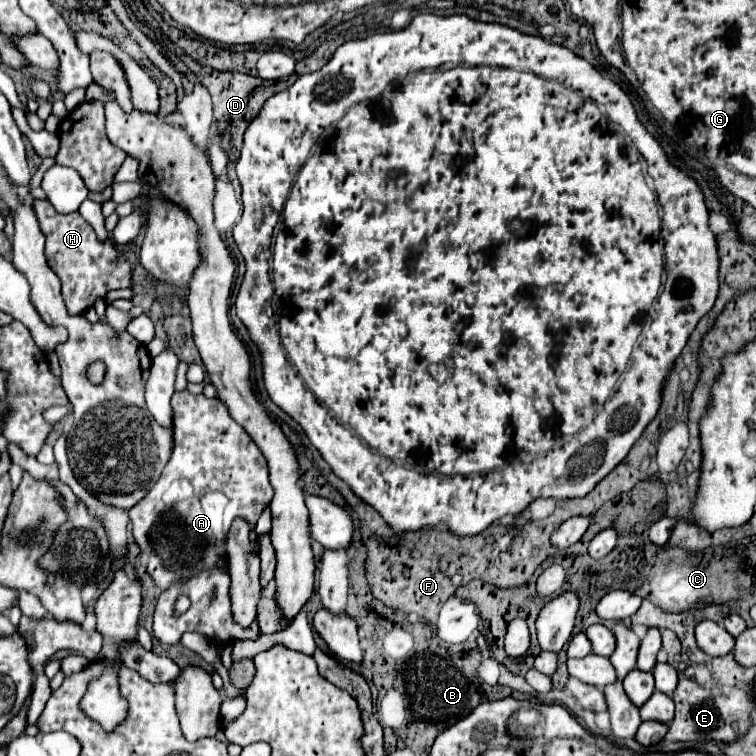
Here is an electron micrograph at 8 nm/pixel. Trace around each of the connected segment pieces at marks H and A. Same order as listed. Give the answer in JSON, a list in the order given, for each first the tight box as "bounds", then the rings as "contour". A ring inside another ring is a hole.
[{"bounds":[32,199,132,315],"contour":[[[34,199],[32,207],[46,237],[46,261],[62,281],[62,297],[70,315],[78,315],[94,307],[96,299],[104,297],[112,289],[132,287],[132,271],[126,257],[116,251],[116,245],[110,239],[100,243],[94,229],[78,211],[68,215],[56,213],[46,199]]]},{"bounds":[128,391,274,591],"contour":[[[180,391],[174,393],[172,397],[172,411],[174,411],[172,457],[164,467],[162,477],[158,479],[154,489],[150,489],[150,493],[128,511],[136,545],[146,557],[146,569],[154,579],[154,583],[160,587],[160,591],[166,591],[174,583],[184,583],[196,577],[202,569],[212,567],[220,567],[222,571],[228,569],[226,537],[232,527],[232,521],[236,519],[244,519],[252,527],[250,543],[252,551],[258,553],[260,549],[258,533],[254,531],[254,527],[262,511],[270,507],[274,495],[274,489],[268,479],[268,463],[262,451],[244,431],[244,427],[238,425],[234,419],[230,419],[230,413],[226,411],[226,407],[222,407],[222,403],[216,397],[206,399],[202,393],[192,395],[190,391]]]}]

